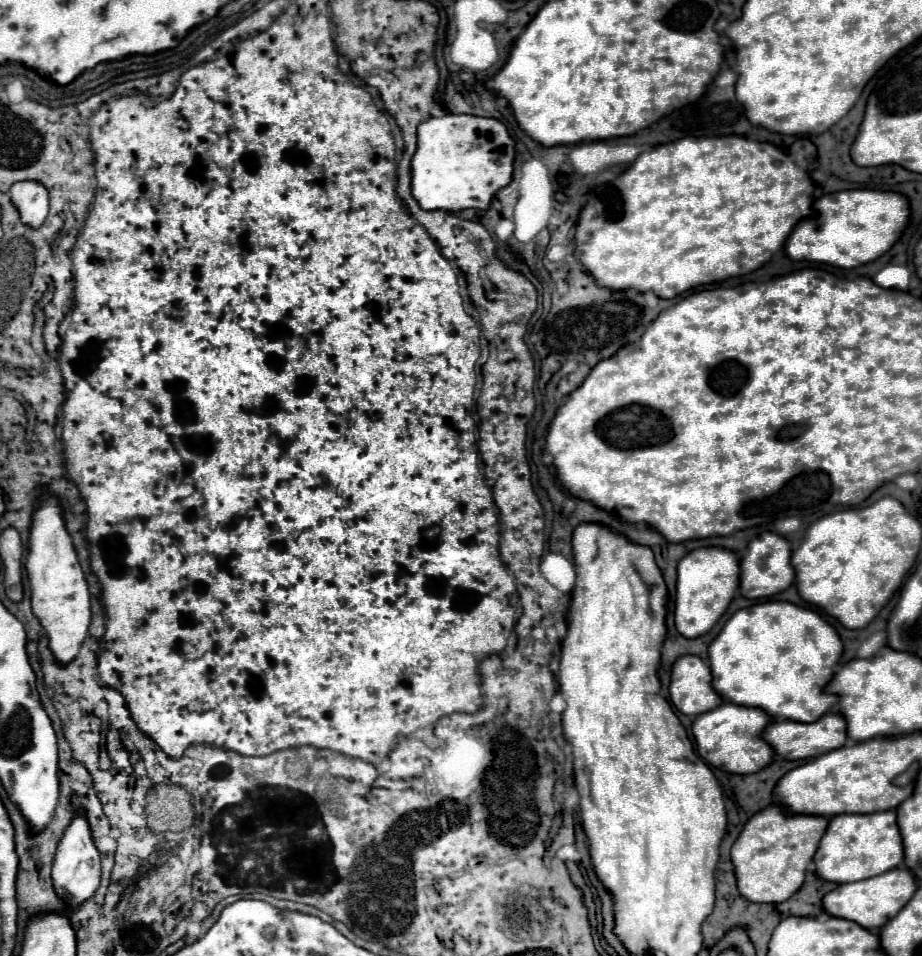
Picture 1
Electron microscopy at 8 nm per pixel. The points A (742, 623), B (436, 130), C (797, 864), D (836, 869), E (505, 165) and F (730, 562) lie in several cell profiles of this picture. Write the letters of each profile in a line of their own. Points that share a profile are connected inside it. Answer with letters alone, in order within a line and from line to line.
A
B E
C
D
F

